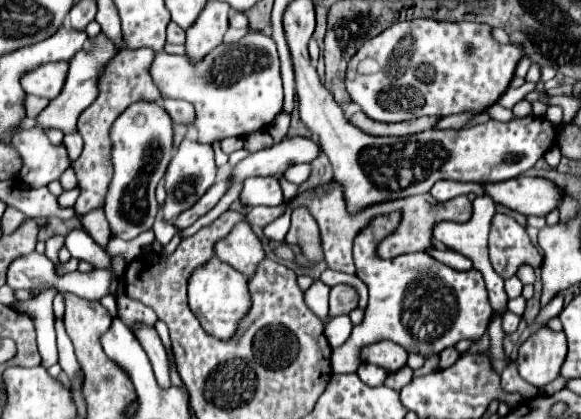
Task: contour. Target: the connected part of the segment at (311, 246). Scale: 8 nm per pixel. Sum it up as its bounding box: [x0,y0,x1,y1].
[285,207,325,263]

